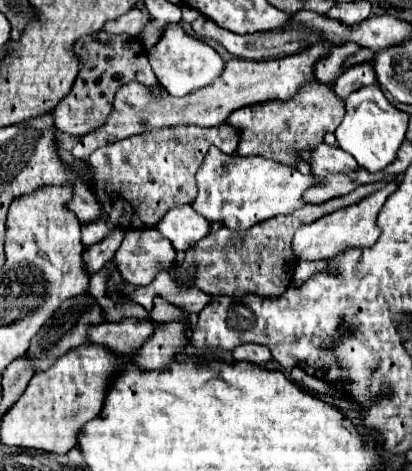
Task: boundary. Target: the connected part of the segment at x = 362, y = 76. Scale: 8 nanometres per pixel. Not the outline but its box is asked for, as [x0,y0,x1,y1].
[333,63,377,101]

